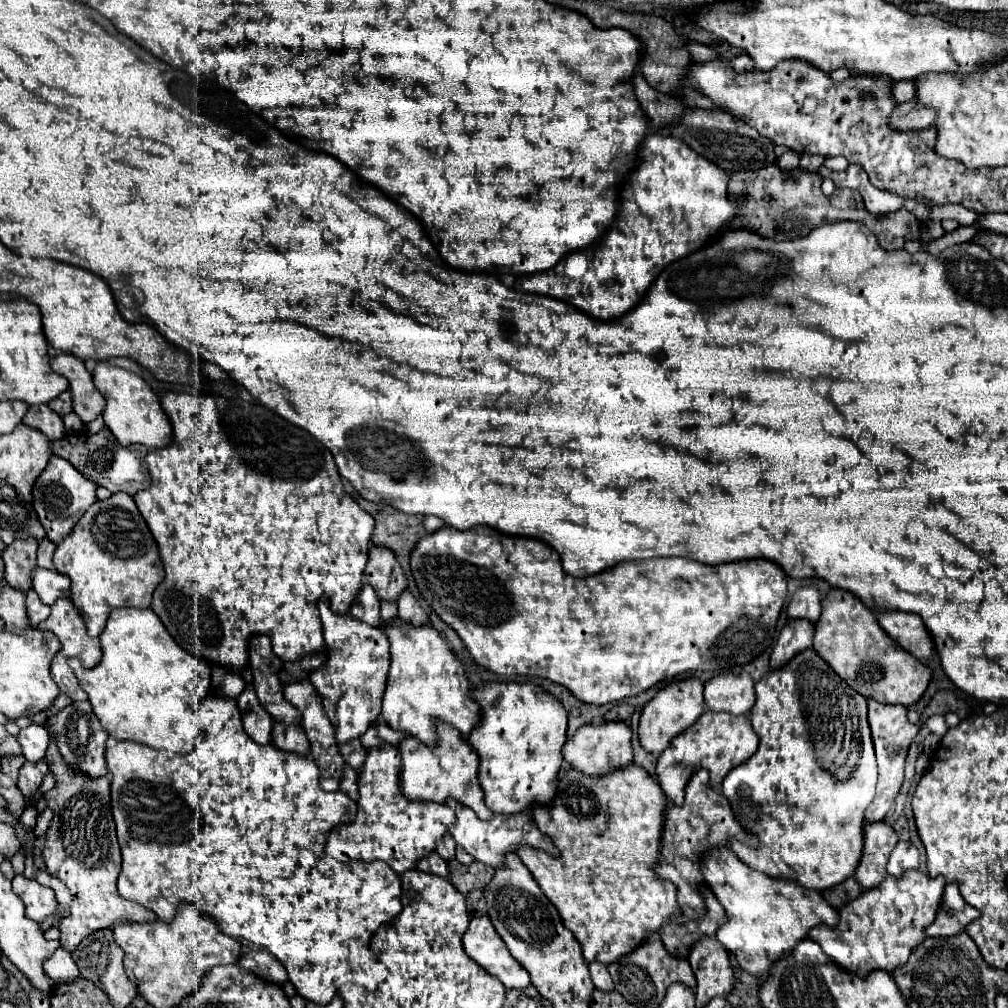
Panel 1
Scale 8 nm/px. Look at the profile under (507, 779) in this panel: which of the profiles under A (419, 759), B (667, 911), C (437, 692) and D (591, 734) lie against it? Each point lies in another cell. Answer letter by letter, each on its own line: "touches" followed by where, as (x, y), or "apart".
A: touches (477, 775)
B: touches (554, 792)
C: touches (478, 711)
D: touches (561, 750)

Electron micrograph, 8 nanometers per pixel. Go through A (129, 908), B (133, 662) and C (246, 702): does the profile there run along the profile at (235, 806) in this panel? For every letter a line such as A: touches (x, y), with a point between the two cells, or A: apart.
A: touches (120, 856)
B: touches (166, 748)
C: touches (245, 729)

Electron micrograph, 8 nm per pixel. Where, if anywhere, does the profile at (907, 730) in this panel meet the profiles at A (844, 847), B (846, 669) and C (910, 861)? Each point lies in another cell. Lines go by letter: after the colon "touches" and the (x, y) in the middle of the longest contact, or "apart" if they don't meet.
A: touches (869, 725)
B: touches (887, 703)
C: apart

